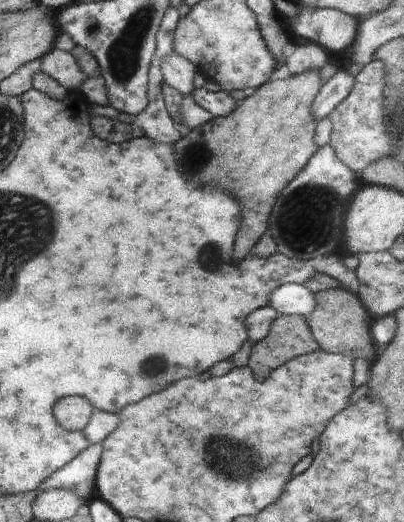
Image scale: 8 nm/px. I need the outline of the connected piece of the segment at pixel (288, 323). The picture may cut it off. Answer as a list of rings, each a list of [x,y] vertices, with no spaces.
[[[280,314],[271,323],[268,335],[253,345],[247,365],[258,381],[264,381],[272,370],[280,367],[283,363],[318,349],[320,349],[319,343],[314,339],[305,317],[296,314]]]

